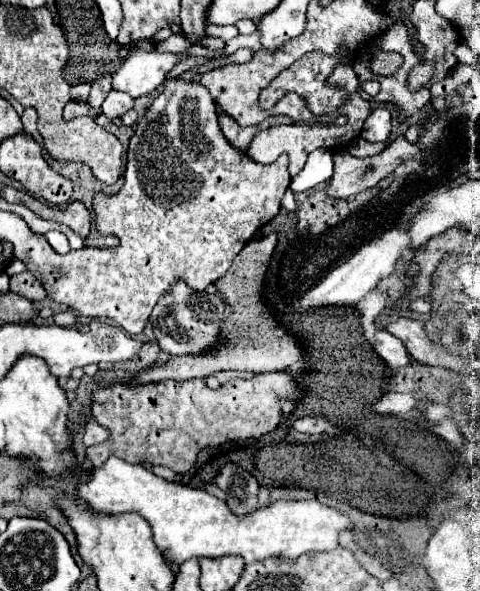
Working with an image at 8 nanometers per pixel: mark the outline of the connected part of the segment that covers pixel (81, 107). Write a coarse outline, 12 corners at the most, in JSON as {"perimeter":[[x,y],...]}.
{"perimeter":[[69,101],[63,118],[69,121],[79,116],[99,117],[89,103]]}

